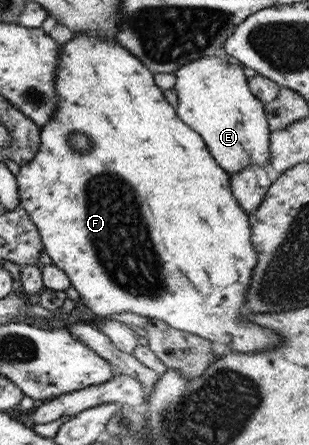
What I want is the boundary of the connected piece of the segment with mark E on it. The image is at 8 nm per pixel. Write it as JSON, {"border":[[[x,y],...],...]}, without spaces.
{"border":[[[221,53],[184,64],[174,73],[176,116],[204,141],[210,156],[229,176],[246,166],[266,166],[270,160],[269,126],[263,104],[252,96],[247,85],[248,72],[228,64]]]}

